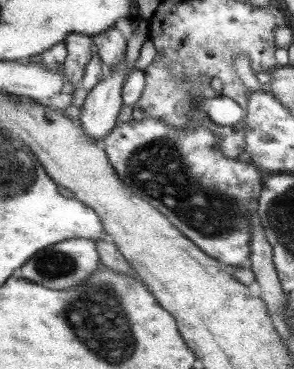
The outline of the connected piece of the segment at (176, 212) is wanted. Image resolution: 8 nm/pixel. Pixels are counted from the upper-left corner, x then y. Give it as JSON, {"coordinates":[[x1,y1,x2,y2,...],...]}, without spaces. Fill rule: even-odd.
{"coordinates":[[154,117,117,122,100,142,116,176,132,189,132,194,142,200,148,198,150,204,154,204,152,208,164,214,168,222,206,256,229,270,240,268,249,258,250,215,256,209,263,182,260,170,250,162,226,158,218,148,216,134,205,129,205,122,189,129,177,129]]}

